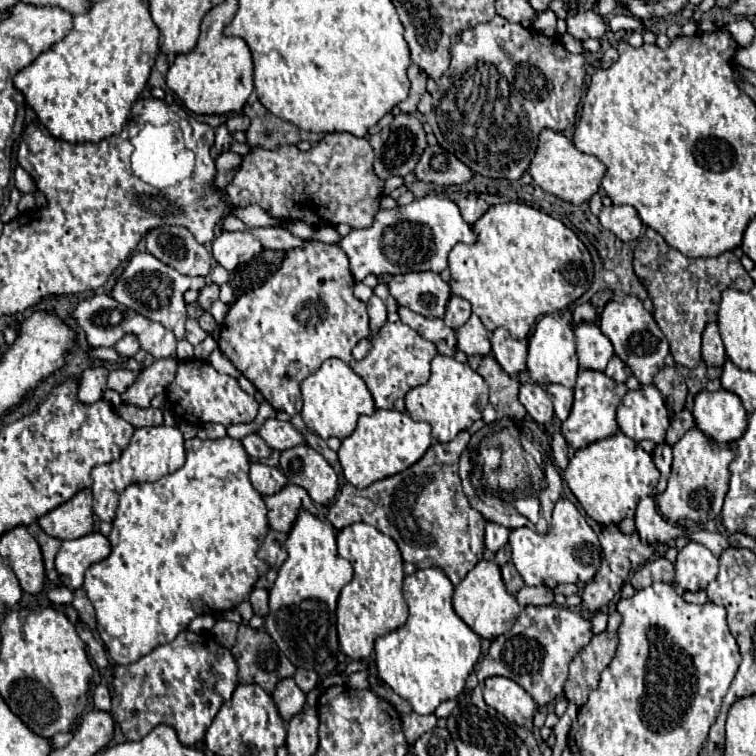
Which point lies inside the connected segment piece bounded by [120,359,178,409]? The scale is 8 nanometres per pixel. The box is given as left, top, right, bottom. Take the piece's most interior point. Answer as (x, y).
(152, 380)

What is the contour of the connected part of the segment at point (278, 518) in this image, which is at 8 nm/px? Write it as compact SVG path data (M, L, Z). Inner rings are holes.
M286 485L276 495L264 497L268 507L268 523L272 529L288 533L298 517L300 509L308 509L312 515L318 515L316 505L310 501L306 489L298 485Z

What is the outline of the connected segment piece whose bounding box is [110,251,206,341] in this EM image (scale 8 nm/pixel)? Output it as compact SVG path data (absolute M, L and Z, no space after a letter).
M136 253L128 261L124 273L118 277L114 289L110 291L110 297L114 301L126 305L128 309L140 313L148 321L158 321L166 329L170 329L178 341L186 339L184 333L184 319L186 319L186 303L184 303L184 293L188 289L202 289L206 285L204 277L186 277L178 273L176 269L170 269L170 265L158 261L150 253Z

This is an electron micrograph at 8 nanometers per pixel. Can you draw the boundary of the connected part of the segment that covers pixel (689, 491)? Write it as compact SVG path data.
M698 427L686 431L680 437L680 441L672 447L672 453L674 453L674 463L672 463L672 473L668 477L668 487L662 495L656 497L660 513L672 523L690 519L706 525L710 521L716 521L716 517L722 511L724 495L728 491L728 481L730 481L728 465L734 459L734 453L730 449L718 447Z

